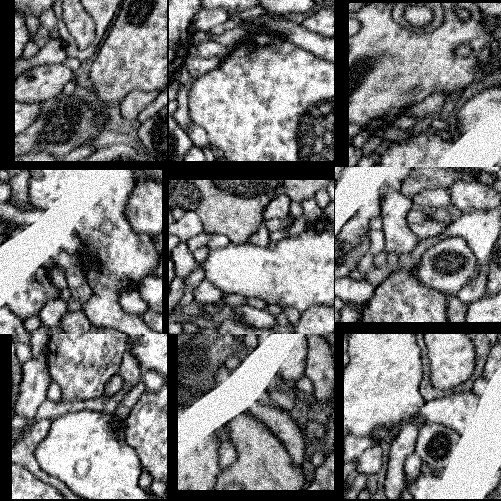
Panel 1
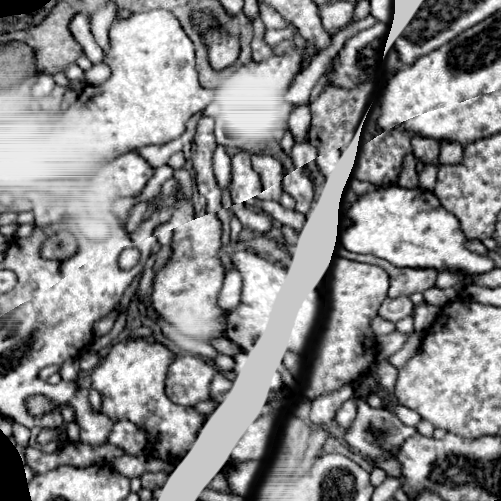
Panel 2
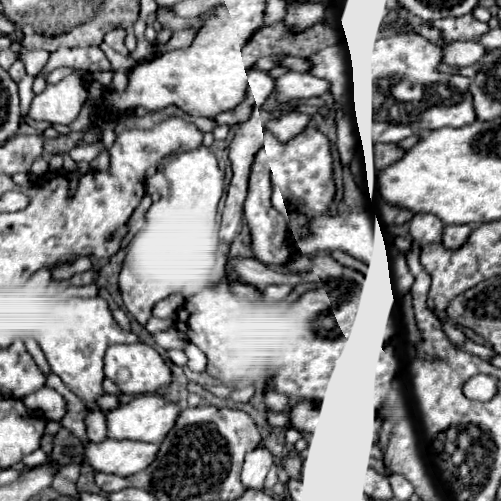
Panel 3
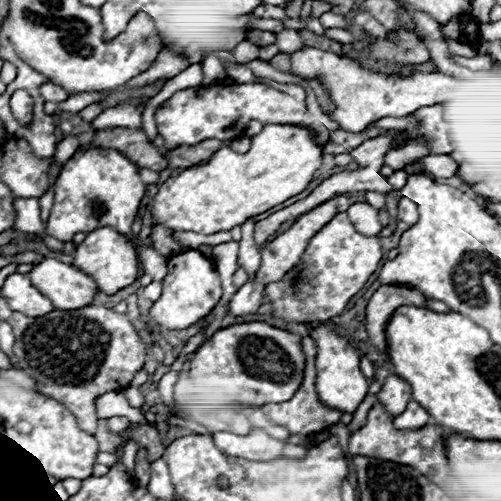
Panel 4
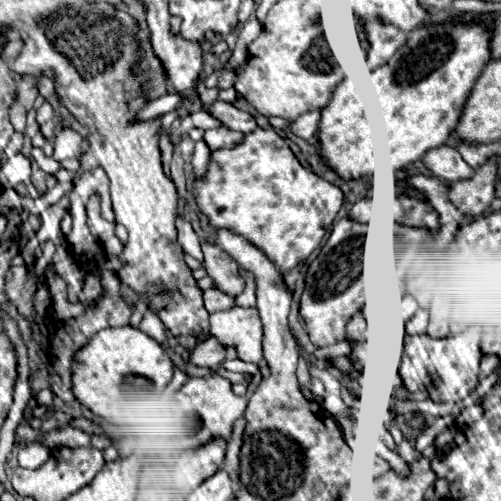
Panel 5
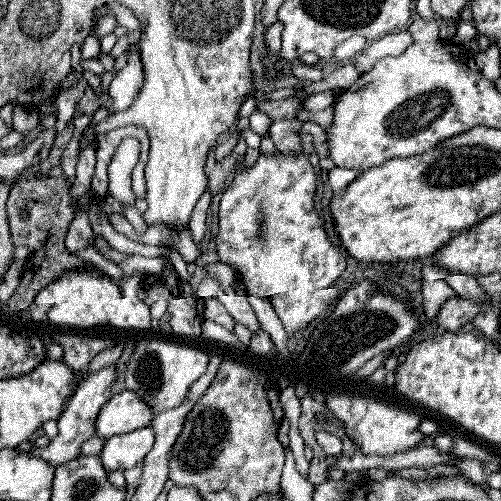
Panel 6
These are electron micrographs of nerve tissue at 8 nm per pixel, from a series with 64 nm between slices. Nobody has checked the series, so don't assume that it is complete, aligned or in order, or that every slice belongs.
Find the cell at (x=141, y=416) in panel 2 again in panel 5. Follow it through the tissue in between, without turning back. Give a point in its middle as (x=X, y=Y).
(x=121, y=374)

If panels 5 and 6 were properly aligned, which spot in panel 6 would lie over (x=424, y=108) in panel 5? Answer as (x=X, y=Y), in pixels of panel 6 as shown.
(x=449, y=210)

